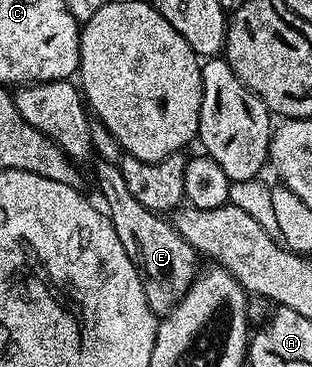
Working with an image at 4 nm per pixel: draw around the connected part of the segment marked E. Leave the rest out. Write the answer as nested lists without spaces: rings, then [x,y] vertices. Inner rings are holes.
[[[99,157],[94,163],[108,219],[114,224],[114,232],[118,232],[118,240],[122,240],[122,248],[126,248],[126,256],[130,256],[130,260],[136,265],[136,270],[142,278],[146,300],[157,316],[168,314],[182,300],[197,276],[196,249],[182,237],[169,219],[168,222],[164,219],[167,217],[134,200],[130,188],[126,188],[126,179],[122,177],[119,165],[107,163]]]

